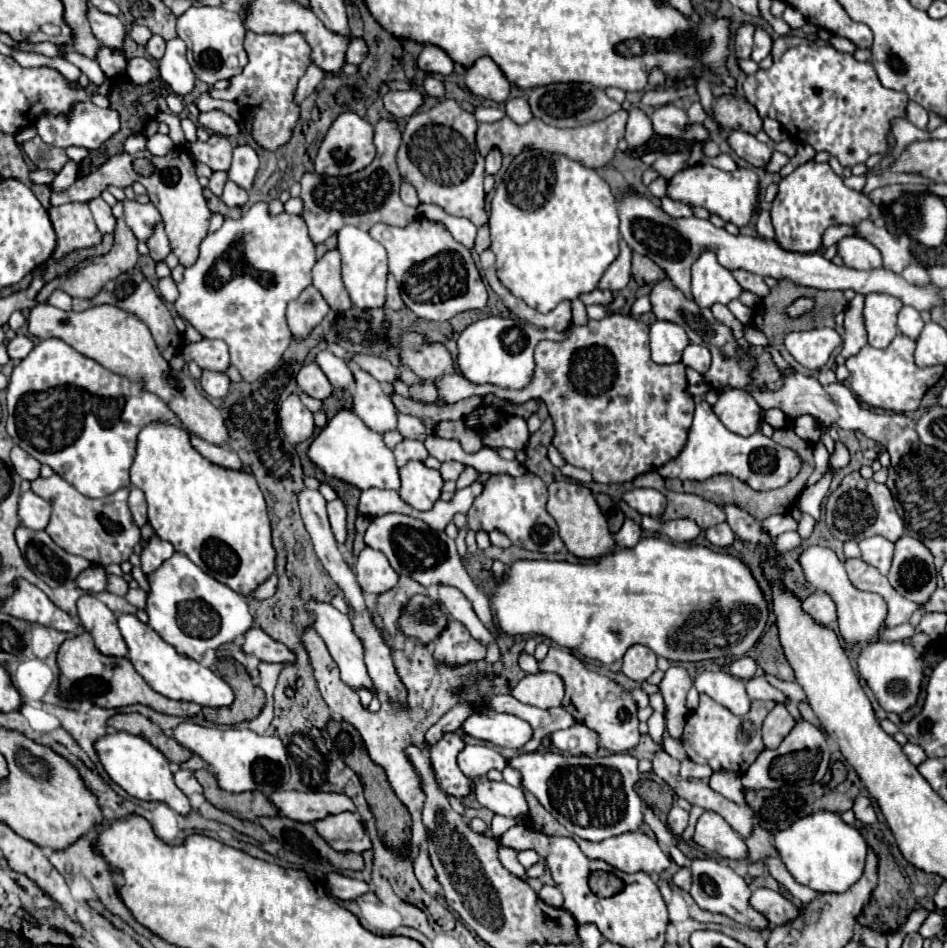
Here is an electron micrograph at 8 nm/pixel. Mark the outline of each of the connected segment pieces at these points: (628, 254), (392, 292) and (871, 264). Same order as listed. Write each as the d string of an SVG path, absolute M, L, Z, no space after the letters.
M620 240L620 254L604 272L602 280L598 282L598 288L612 290L612 292L626 288L626 284L630 280L630 260L632 260L632 250L628 248L628 244L624 240Z
M388 274L388 294L386 294L386 306L392 310L400 310L404 308L404 302L400 298L400 288L396 284L396 280L392 278L392 274Z
M846 236L838 242L838 254L844 258L844 264L856 270L874 270L882 268L880 250L872 246L866 238Z

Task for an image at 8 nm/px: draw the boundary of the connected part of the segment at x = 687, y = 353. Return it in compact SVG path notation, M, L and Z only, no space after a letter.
M688 344L684 348L684 354L682 354L682 364L688 366L688 368L694 368L696 372L708 372L710 370L710 350L706 346L700 346L700 344Z

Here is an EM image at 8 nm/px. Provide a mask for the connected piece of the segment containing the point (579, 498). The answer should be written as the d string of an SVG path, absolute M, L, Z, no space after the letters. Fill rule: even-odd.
M552 482L548 486L548 514L556 520L560 528L560 538L564 540L566 548L578 558L596 558L604 556L608 550L614 548L614 540L608 532L608 524L604 514L600 512L592 492L576 482Z

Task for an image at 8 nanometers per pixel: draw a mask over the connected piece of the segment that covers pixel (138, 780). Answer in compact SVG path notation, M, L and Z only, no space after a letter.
M110 732L104 738L100 738L94 744L94 748L98 750L98 756L100 756L102 766L108 772L108 776L118 786L122 786L130 796L134 796L138 800L166 802L178 814L188 814L190 812L192 806L190 806L188 796L176 786L176 782L172 782L174 774L170 770L170 762L150 742L144 742L144 738L136 738L132 734Z

